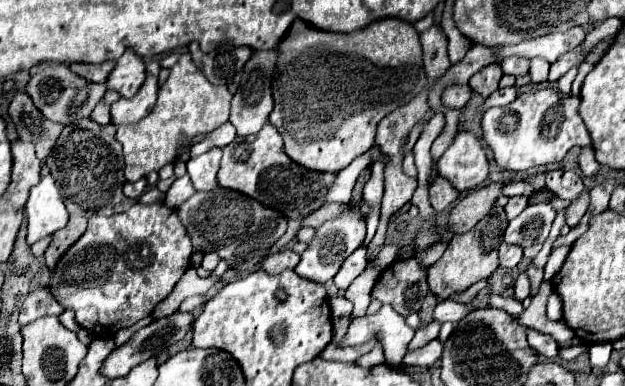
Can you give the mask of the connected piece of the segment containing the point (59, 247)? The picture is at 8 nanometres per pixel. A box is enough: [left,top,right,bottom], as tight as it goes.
[45,118,129,270]

